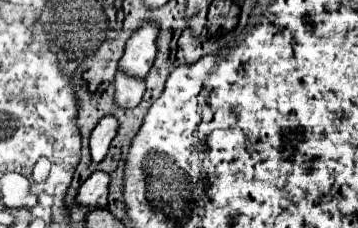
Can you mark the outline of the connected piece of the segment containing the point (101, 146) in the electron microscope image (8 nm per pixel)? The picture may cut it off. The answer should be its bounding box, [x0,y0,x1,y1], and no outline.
[91,115,119,163]

